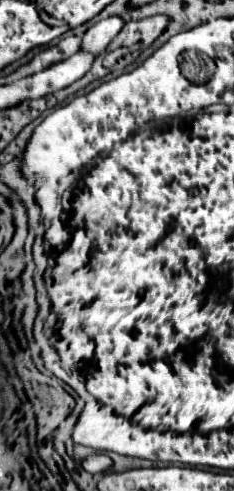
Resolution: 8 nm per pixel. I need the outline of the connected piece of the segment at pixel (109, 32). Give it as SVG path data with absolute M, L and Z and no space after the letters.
M109 16L105 20L99 20L95 26L91 26L81 38L83 38L83 44L81 44L81 50L91 50L91 54L101 56L107 46L111 44L111 40L121 32L125 20L121 16Z

